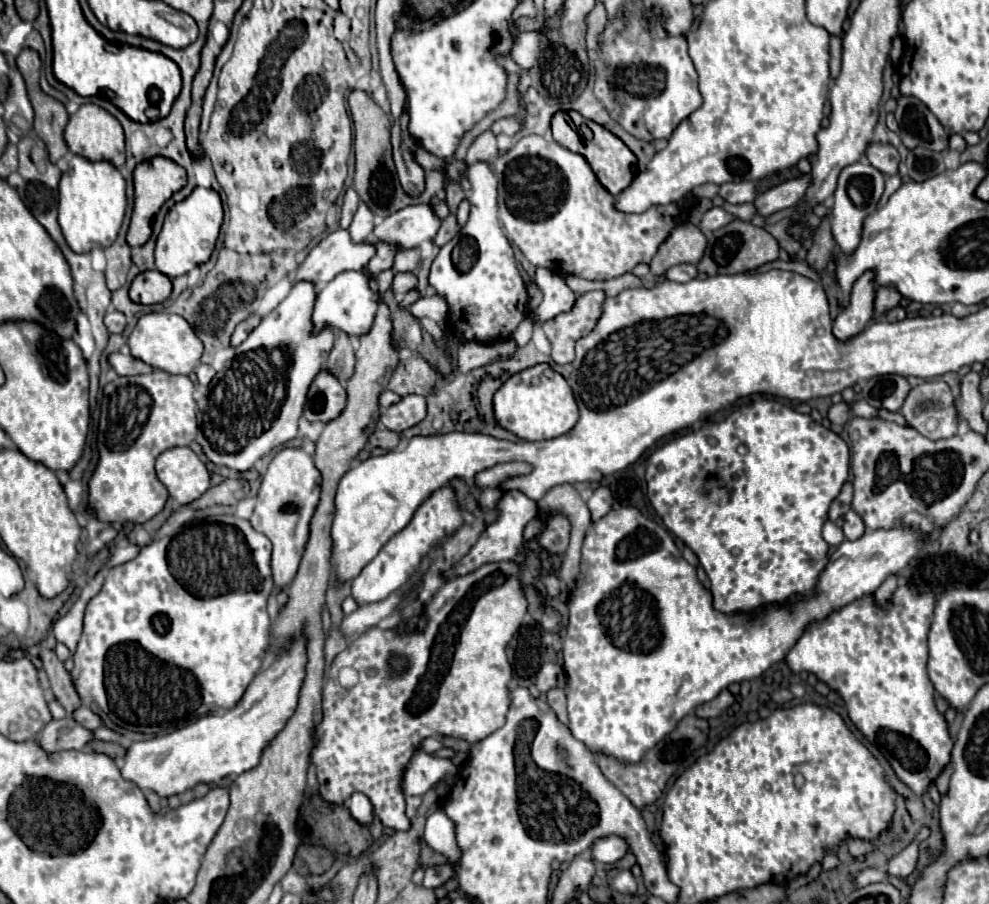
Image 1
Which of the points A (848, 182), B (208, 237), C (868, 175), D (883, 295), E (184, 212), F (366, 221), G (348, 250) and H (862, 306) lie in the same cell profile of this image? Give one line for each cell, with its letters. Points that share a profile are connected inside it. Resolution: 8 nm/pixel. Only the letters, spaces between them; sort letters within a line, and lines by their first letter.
A C
B E
D
F
G
H

